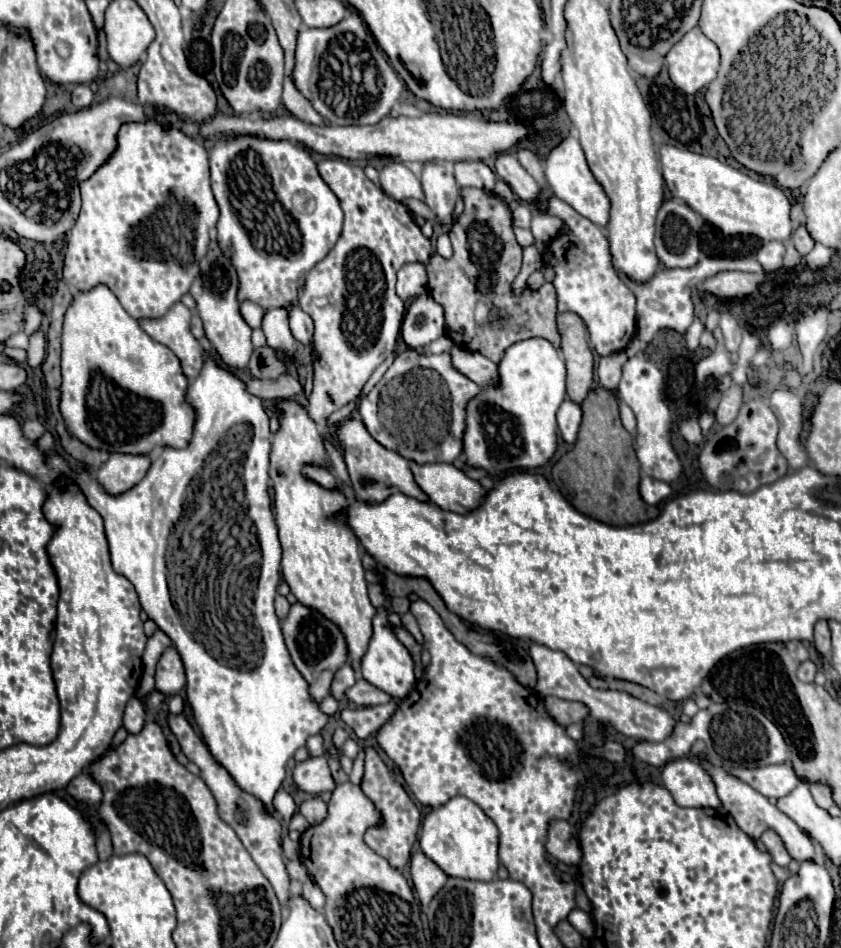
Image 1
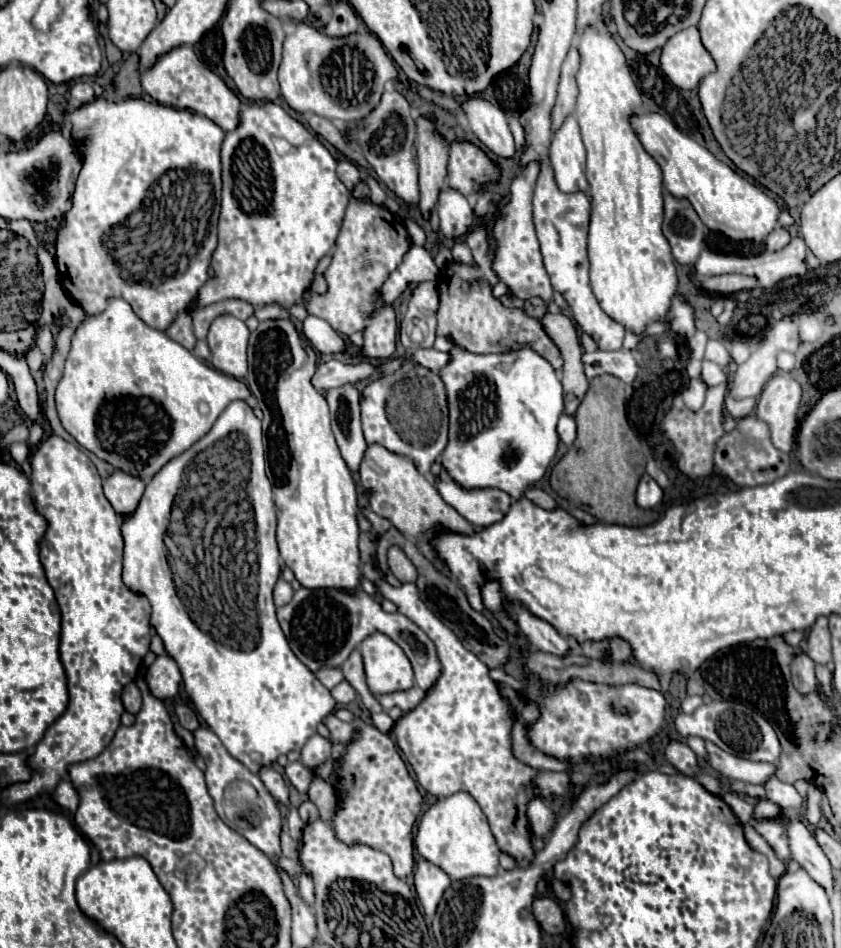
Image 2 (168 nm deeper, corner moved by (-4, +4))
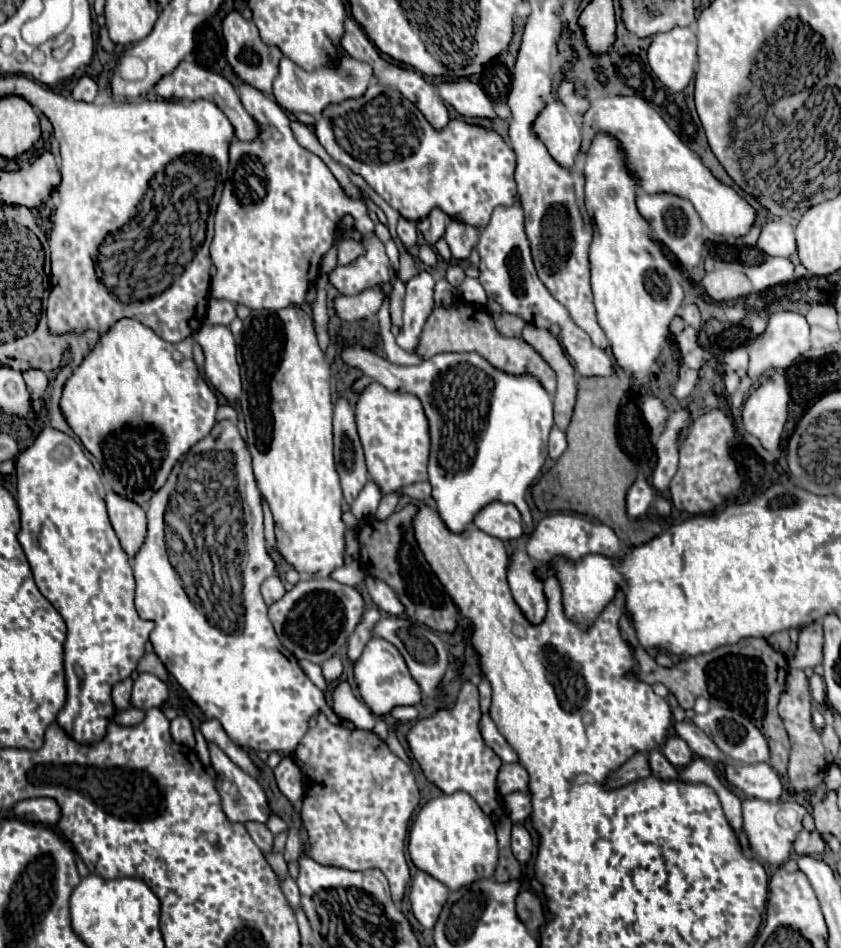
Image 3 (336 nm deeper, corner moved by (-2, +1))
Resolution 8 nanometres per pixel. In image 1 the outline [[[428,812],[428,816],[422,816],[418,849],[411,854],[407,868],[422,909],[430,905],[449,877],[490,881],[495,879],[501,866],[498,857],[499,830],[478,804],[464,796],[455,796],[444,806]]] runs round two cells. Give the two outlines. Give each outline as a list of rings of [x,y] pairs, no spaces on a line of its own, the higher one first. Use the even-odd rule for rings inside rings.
[[[455,796],[444,806],[428,810],[430,814],[422,816],[418,848],[444,870],[449,877],[464,878],[476,881],[490,881],[497,876],[500,865],[498,857],[499,830],[496,823],[486,816],[478,804],[464,796]]]
[[[419,848],[414,854],[411,854],[407,871],[410,873],[413,891],[422,909],[430,905],[434,895],[444,887],[449,879],[444,870],[424,855],[424,852]]]

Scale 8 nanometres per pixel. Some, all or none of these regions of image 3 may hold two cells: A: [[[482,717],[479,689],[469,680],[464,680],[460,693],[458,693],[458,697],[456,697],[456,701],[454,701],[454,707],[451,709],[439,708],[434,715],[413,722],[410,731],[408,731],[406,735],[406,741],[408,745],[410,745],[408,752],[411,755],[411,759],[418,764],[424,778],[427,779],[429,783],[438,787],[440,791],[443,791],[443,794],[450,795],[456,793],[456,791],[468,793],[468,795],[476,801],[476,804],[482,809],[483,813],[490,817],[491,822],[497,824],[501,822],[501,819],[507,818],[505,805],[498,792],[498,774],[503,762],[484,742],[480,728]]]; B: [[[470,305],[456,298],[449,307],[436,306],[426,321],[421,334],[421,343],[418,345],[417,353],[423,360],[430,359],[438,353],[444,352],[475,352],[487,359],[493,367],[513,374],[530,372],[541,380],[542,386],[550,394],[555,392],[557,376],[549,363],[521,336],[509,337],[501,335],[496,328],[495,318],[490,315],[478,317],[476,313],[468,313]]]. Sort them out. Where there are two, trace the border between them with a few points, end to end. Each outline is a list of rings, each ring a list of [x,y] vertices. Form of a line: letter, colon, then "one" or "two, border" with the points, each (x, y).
A: one
B: one

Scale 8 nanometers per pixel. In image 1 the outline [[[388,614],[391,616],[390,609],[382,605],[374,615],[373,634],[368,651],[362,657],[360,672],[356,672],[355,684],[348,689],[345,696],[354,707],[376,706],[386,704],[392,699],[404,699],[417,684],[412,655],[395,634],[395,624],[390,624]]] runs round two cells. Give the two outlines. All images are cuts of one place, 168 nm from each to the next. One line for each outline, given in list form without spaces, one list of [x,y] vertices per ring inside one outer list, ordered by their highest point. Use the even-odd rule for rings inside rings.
[[[386,605],[377,608],[377,613],[373,618],[373,634],[370,639],[368,651],[361,660],[360,673],[370,684],[386,692],[395,700],[401,700],[408,696],[409,692],[415,688],[417,679],[415,676],[415,663],[408,648],[400,642],[395,634],[395,624],[390,624],[388,614],[390,609]]]
[[[356,672],[355,684],[348,689],[345,698],[348,699],[354,707],[386,704],[389,700],[393,699],[392,696],[379,690],[374,684],[370,684],[368,680],[365,680],[360,672]]]

